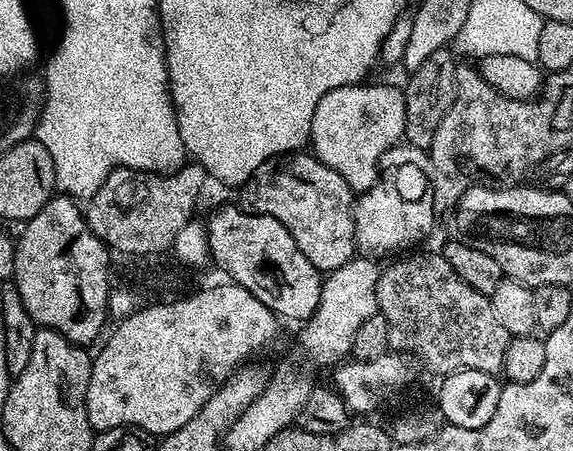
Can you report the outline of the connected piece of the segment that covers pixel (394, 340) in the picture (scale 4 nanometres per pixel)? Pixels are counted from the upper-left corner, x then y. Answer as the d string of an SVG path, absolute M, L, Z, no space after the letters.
M442 252L419 253L393 262L388 269L386 266L379 275L377 303L385 323L389 323L390 348L412 358L420 357L438 375L456 373L458 369L494 374L502 370L511 333L493 315L490 296L473 291L449 267Z

